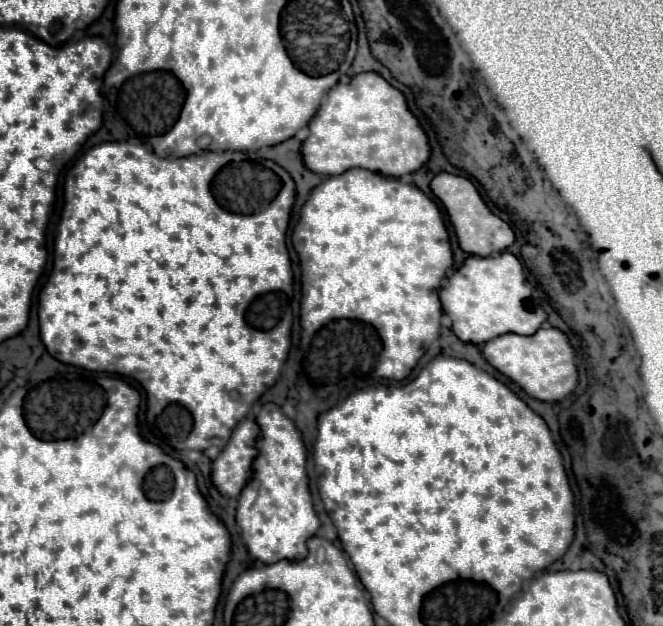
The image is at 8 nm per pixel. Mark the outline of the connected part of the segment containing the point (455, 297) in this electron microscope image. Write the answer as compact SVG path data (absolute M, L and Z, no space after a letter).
M507 251L495 257L471 255L439 291L443 309L453 321L453 333L473 345L483 345L505 333L533 335L547 321L547 313L541 305L533 305L531 295L533 287L525 279L521 261Z

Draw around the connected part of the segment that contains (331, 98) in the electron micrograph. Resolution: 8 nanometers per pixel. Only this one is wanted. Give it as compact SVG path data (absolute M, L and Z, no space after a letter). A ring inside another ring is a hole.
M373 71L355 75L351 83L335 85L327 93L323 105L319 107L319 113L311 119L309 129L311 129L311 135L305 139L301 153L303 153L305 165L319 175L341 175L347 169L365 167L371 171L379 171L383 175L403 177L403 175L415 173L431 157L429 137L419 125L419 119L411 113L405 95L393 85L389 85L379 73L373 73Z

